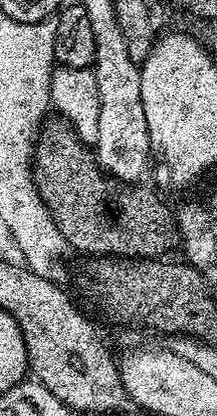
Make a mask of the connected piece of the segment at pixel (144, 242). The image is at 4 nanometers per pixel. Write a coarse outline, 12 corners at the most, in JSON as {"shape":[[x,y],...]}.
{"shape":[[46,124],[33,182],[70,250],[161,259],[179,245],[152,188],[106,175]]}

